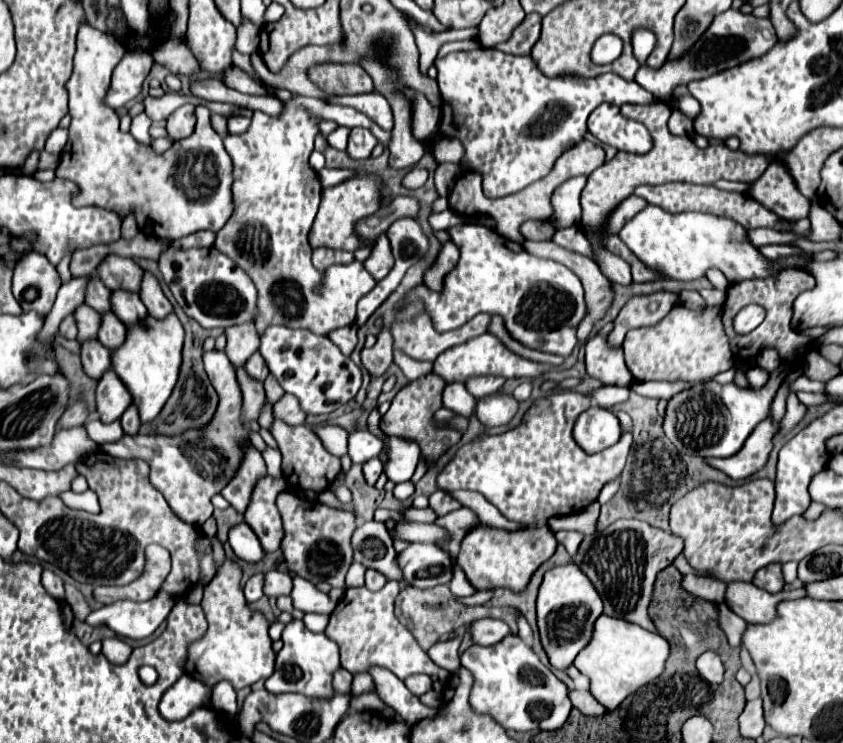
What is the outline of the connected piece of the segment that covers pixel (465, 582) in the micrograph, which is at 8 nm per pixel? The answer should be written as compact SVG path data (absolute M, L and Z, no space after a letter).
M452 555L453 560L453 577L451 579L451 593L455 597L469 597L473 593L477 593L477 589L469 583L469 579L465 577L465 573L461 571L461 567L457 565L455 557Z

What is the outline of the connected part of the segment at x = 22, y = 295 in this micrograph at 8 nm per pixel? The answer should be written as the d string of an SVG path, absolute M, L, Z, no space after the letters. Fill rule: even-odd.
M29 251L17 267L13 267L13 295L23 311L37 311L37 315L47 315L53 307L53 299L61 287L61 277L57 269L39 251ZM33 291L33 297L27 295Z

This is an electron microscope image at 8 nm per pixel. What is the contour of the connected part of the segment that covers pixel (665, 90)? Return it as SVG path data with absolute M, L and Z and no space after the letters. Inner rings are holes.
M729 9L713 19L705 35L701 35L701 39L693 45L693 51L687 51L685 55L681 55L681 59L667 59L667 63L663 63L659 69L651 69L645 67L645 63L641 63L635 81L655 99L671 99L673 89L677 87L677 79L709 77L723 69L731 69L737 63L745 63L749 59L765 55L775 45L775 41L777 35L769 19L757 19L753 15L743 15L737 9Z

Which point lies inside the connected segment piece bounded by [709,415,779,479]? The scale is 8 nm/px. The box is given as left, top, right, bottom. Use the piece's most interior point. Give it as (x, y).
(753, 456)

